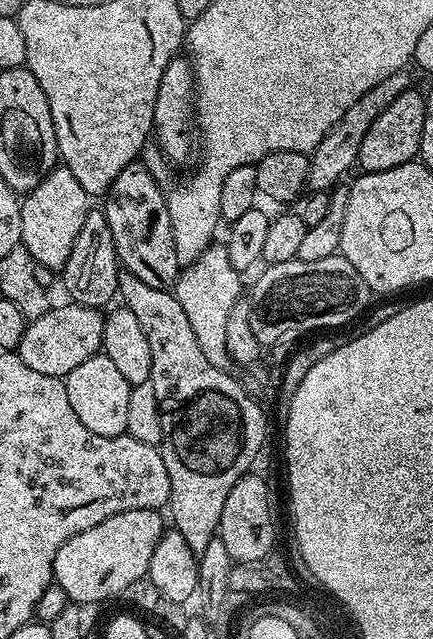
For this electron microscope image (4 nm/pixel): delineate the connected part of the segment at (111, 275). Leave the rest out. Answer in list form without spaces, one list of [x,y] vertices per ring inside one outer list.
[[[102,211],[88,212],[81,232],[77,235],[77,243],[73,243],[73,251],[69,251],[69,259],[61,271],[61,281],[67,288],[72,302],[77,305],[92,307],[110,306],[119,292],[119,275],[121,266],[119,256],[113,247],[113,231],[109,231],[109,219],[105,219]]]

